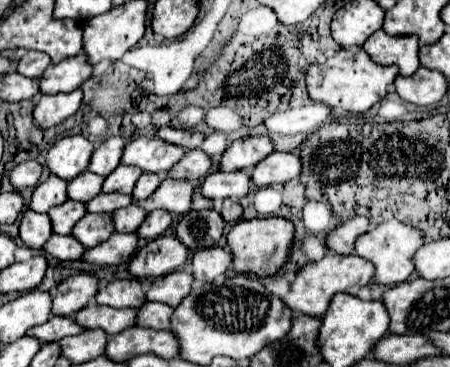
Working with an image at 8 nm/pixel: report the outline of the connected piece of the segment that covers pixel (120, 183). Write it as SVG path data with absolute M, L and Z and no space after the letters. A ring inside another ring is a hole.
M120 164L120 168L116 168L116 172L112 172L104 180L102 192L122 192L122 194L130 194L134 190L136 180L140 178L140 174L142 174L140 168Z

